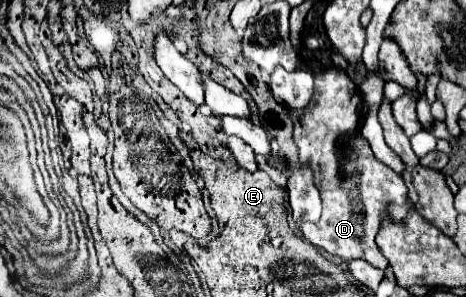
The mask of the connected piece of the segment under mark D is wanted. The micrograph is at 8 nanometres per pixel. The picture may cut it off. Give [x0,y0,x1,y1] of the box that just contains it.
[294,65,410,269]

